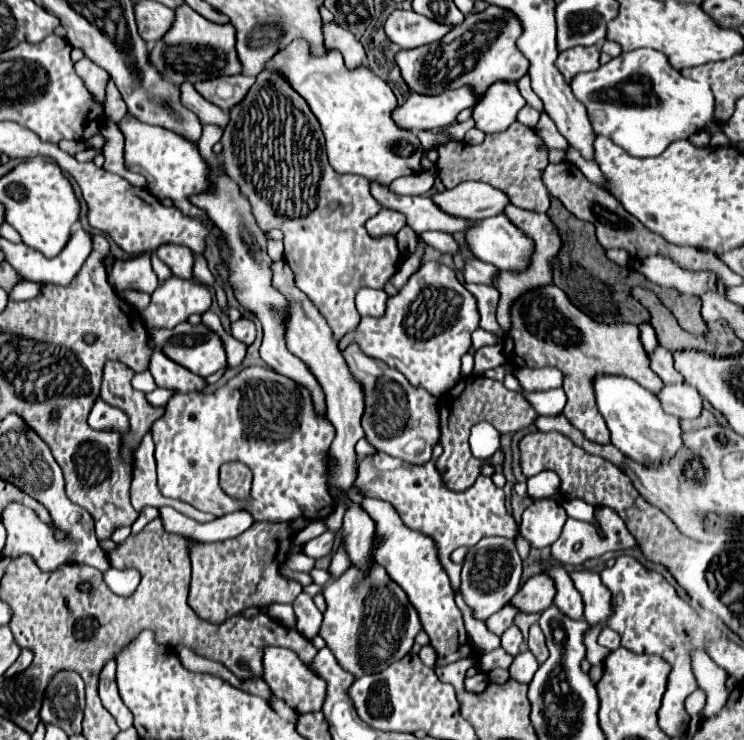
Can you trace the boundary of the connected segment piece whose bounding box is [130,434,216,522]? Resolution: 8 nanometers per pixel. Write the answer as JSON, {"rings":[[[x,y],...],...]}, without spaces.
{"rings":[[[146,434],[138,448],[134,453],[134,478],[132,478],[132,488],[130,488],[130,500],[132,506],[136,510],[142,510],[144,506],[172,506],[172,508],[186,514],[188,518],[196,520],[196,522],[210,522],[216,516],[212,514],[204,514],[200,510],[196,510],[194,506],[186,504],[186,502],[175,500],[172,498],[164,498],[158,490],[156,484],[156,462],[154,462],[154,442],[152,436]]]}

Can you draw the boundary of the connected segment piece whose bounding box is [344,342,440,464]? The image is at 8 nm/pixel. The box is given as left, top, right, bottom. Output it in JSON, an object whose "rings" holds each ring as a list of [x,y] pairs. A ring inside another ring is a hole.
{"rings":[[[354,342],[344,348],[344,358],[354,372],[354,378],[366,384],[366,412],[362,416],[366,440],[388,456],[400,458],[408,464],[426,464],[432,458],[432,448],[440,440],[438,398],[424,388],[414,388],[406,376],[388,368],[380,360],[366,356]]]}

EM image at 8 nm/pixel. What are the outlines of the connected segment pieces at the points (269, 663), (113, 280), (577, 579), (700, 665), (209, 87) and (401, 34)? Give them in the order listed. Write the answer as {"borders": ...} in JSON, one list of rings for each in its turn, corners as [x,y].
{"borders":[[[[276,646],[264,648],[262,650],[262,668],[264,668],[262,680],[292,710],[296,710],[296,712],[318,712],[322,708],[322,700],[324,700],[324,694],[326,694],[326,684],[322,684],[322,680],[318,680],[316,676],[310,676],[310,672],[306,672],[304,662],[298,658],[298,654],[294,650],[276,648]]],[[[148,254],[130,260],[116,260],[112,272],[108,274],[108,280],[116,292],[138,290],[138,292],[152,294],[158,288],[158,278],[152,270]]],[[[572,570],[570,578],[584,600],[584,618],[590,624],[604,624],[610,616],[610,590],[600,580],[600,574],[590,570]]],[[[692,650],[690,658],[692,658],[692,670],[698,680],[698,686],[708,696],[706,708],[702,710],[702,714],[698,718],[714,716],[714,712],[718,712],[718,708],[722,708],[722,704],[726,704],[728,690],[726,690],[724,682],[728,678],[728,674],[702,650]]],[[[236,74],[236,76],[222,76],[222,78],[198,82],[198,84],[194,84],[194,88],[196,88],[196,92],[200,92],[202,98],[216,104],[224,112],[230,112],[236,104],[240,104],[244,100],[244,96],[252,88],[252,84],[254,84],[254,78]]],[[[396,10],[388,16],[386,24],[386,34],[392,42],[396,42],[400,48],[416,48],[424,44],[432,44],[446,36],[454,26],[440,24],[432,18],[426,18],[416,12],[406,12],[406,10]]]]}

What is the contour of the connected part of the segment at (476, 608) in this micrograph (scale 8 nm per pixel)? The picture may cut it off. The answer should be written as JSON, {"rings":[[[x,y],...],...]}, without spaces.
{"rings":[[[484,538],[474,548],[468,550],[464,564],[462,564],[462,584],[460,592],[468,608],[472,608],[474,618],[488,620],[494,612],[504,608],[508,600],[518,592],[522,576],[522,560],[518,556],[514,540],[506,538]]]}

